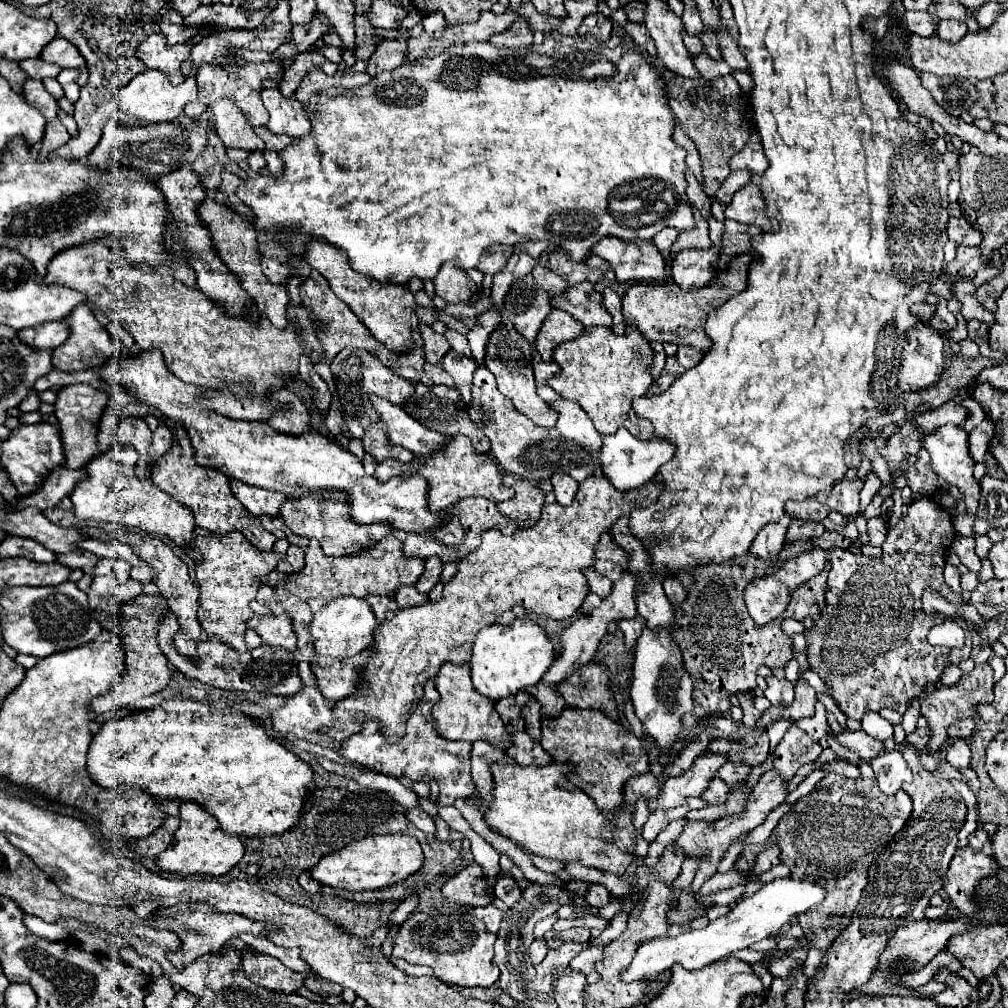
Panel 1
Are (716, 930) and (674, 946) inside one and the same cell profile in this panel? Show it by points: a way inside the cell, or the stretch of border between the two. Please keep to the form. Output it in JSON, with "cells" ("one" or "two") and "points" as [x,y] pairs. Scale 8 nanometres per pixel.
{"cells":"one","points":[[695,942]]}

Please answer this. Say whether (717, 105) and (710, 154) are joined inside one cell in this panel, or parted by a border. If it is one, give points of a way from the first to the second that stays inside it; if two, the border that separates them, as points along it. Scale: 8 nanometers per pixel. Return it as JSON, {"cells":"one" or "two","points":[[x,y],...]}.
{"cells":"one","points":[[719,129]]}

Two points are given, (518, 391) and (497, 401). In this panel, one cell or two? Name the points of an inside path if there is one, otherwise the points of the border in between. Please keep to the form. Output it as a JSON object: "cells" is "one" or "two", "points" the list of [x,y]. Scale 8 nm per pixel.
{"cells":"two","points":[[493,373],[499,391],[504,393],[505,397],[508,397],[513,402],[518,412],[529,417]]}

